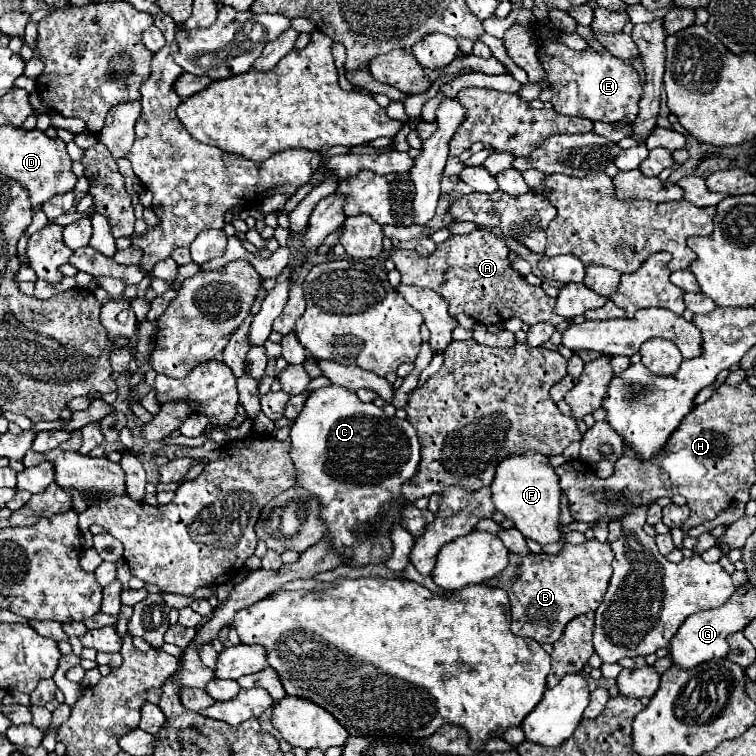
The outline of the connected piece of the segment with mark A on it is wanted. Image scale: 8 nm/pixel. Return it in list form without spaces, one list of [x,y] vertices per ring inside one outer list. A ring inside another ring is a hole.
[[[476,228],[464,236],[450,236],[436,246],[430,256],[420,256],[416,250],[390,250],[389,258],[402,274],[404,284],[416,284],[438,292],[448,302],[452,318],[468,314],[486,326],[500,324],[514,316],[528,326],[538,322],[550,322],[556,326],[564,322],[564,318],[554,312],[554,298],[546,296],[542,288],[530,286],[526,278],[512,268],[508,254],[510,248],[500,236],[486,228]]]

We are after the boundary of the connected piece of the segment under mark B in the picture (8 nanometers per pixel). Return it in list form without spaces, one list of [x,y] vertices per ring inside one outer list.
[[[586,540],[584,544],[572,546],[564,544],[564,548],[558,554],[528,554],[528,556],[518,556],[510,554],[510,564],[506,570],[496,574],[488,584],[504,588],[510,598],[510,616],[512,616],[512,632],[518,636],[526,636],[536,640],[538,644],[554,644],[560,638],[560,632],[564,626],[590,610],[596,610],[602,602],[602,596],[608,588],[610,576],[612,576],[612,560],[614,552],[610,548],[610,542],[602,544],[598,540]]]

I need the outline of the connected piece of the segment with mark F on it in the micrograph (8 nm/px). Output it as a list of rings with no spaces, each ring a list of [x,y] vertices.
[[[524,452],[524,454],[510,454],[504,458],[492,482],[492,500],[496,502],[496,510],[504,512],[508,520],[526,536],[536,540],[538,544],[550,544],[560,540],[558,518],[560,518],[560,486],[554,468],[548,462],[548,456],[538,452]]]

